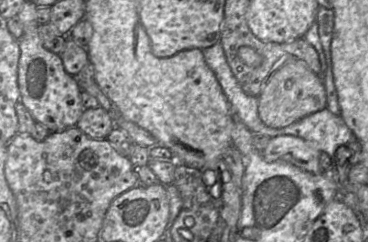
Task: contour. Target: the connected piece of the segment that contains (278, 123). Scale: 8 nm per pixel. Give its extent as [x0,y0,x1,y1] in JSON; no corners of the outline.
[258,58,326,129]

